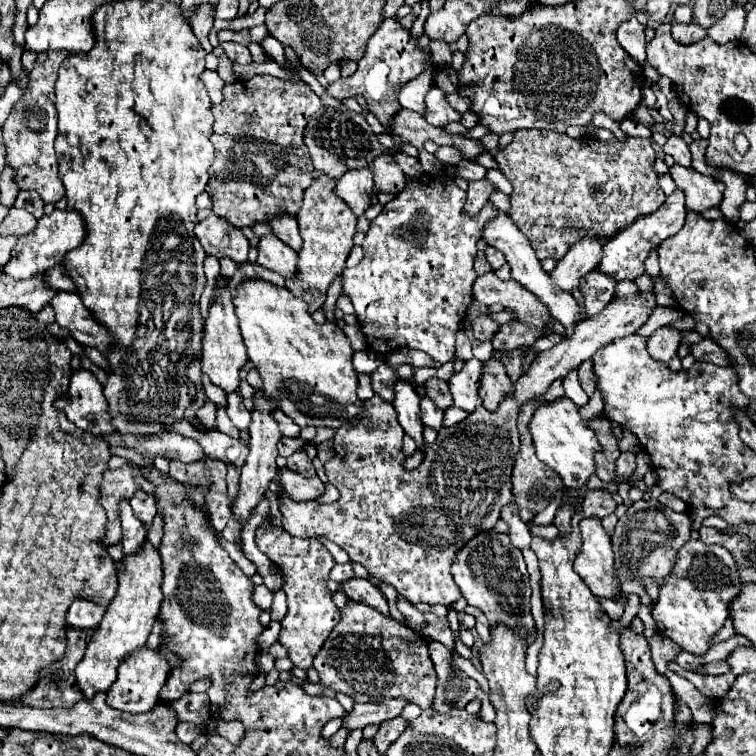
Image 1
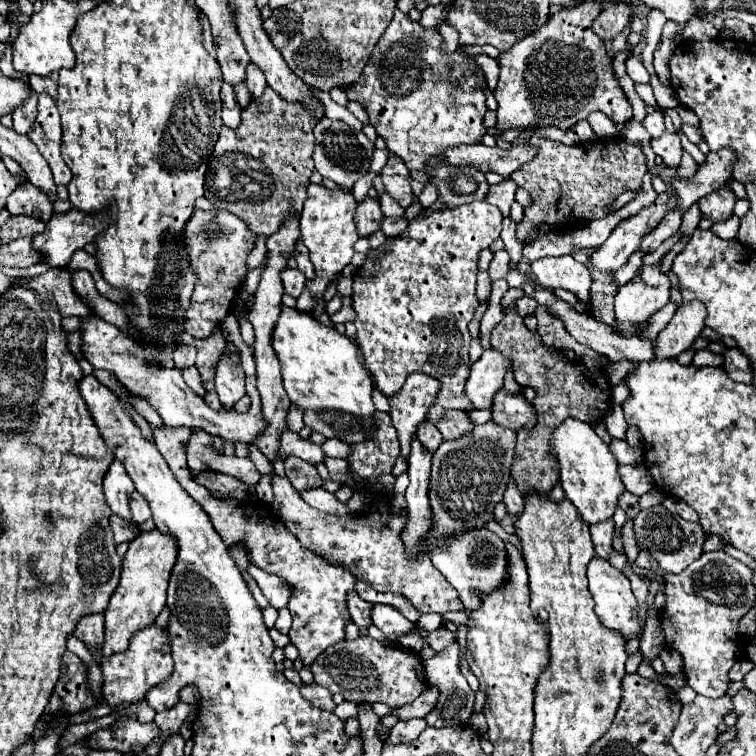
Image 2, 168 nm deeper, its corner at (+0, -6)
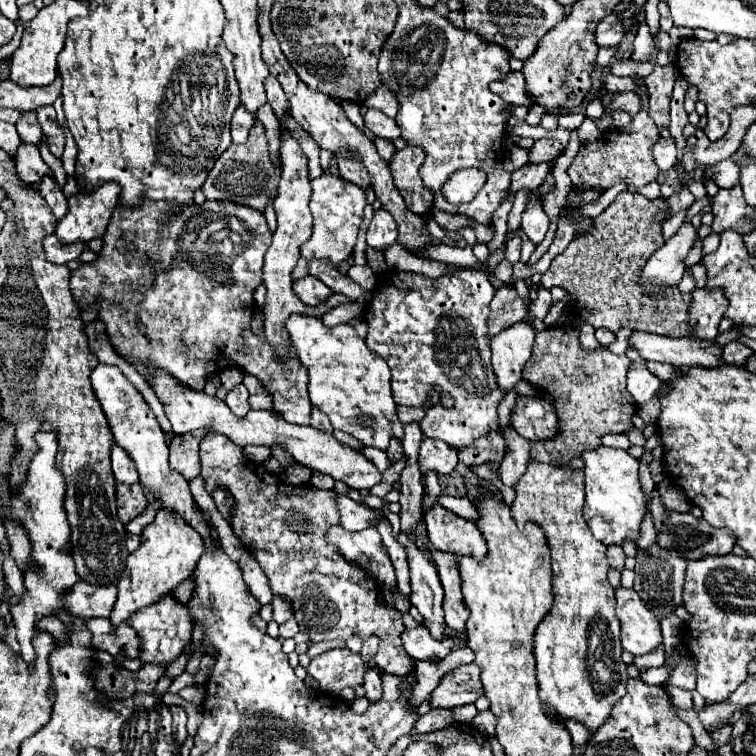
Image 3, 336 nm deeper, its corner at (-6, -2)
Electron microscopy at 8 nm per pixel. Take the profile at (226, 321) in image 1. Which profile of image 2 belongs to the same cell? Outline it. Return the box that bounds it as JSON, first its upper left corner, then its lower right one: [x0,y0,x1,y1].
[215,353,245,409]

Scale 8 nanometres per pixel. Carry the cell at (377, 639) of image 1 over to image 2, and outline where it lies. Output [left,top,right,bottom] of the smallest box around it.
[309,637,427,709]

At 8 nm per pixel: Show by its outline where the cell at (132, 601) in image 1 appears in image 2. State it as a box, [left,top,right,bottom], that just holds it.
[103,529,177,657]

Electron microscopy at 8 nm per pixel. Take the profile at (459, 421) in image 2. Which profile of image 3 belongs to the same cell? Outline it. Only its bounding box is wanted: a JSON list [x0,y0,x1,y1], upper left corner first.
[459,431,505,465]

